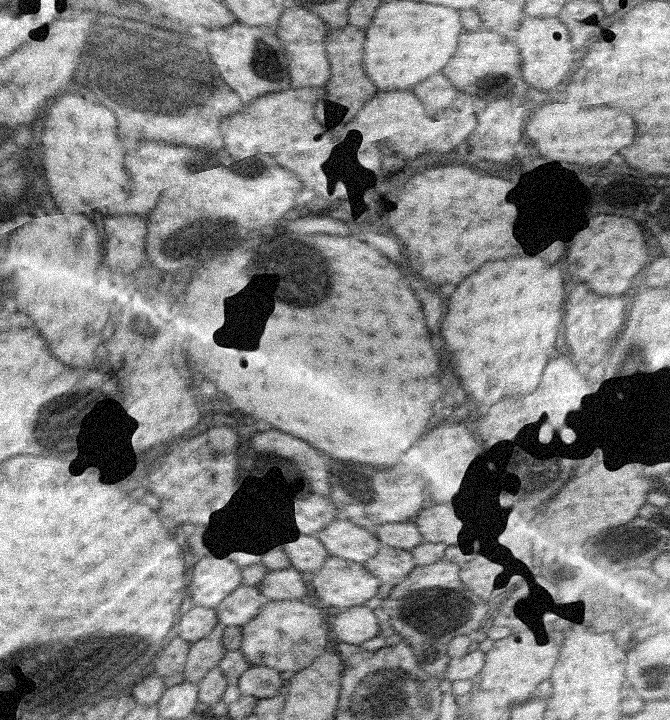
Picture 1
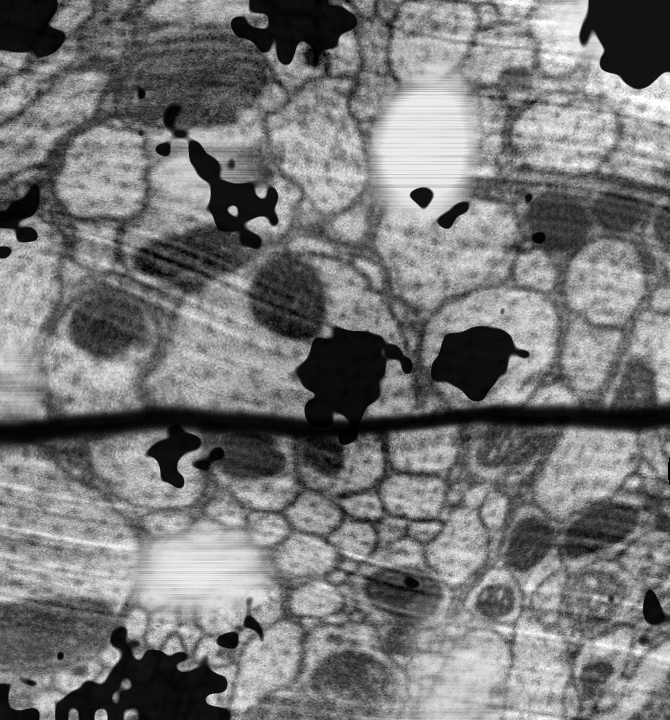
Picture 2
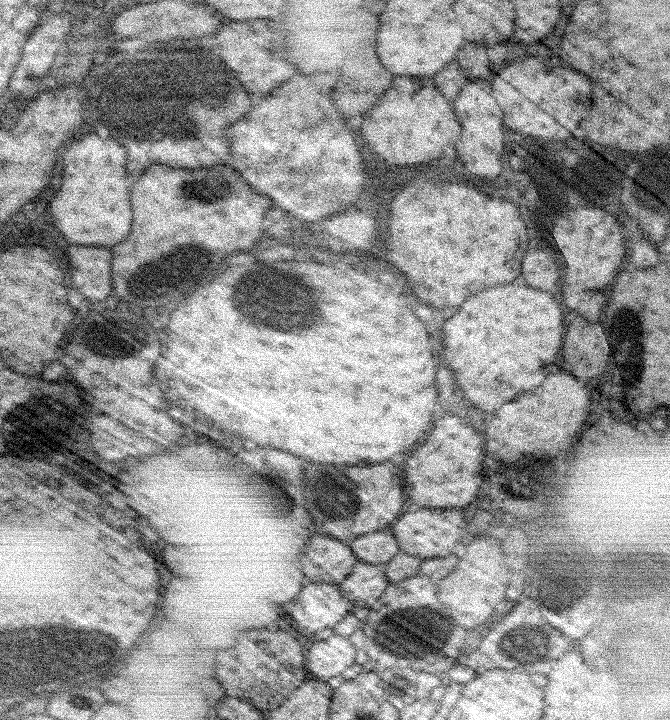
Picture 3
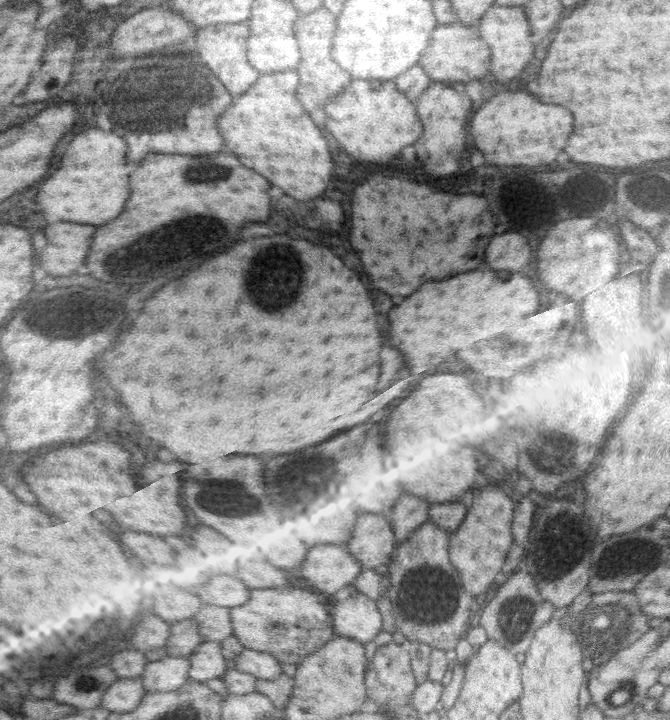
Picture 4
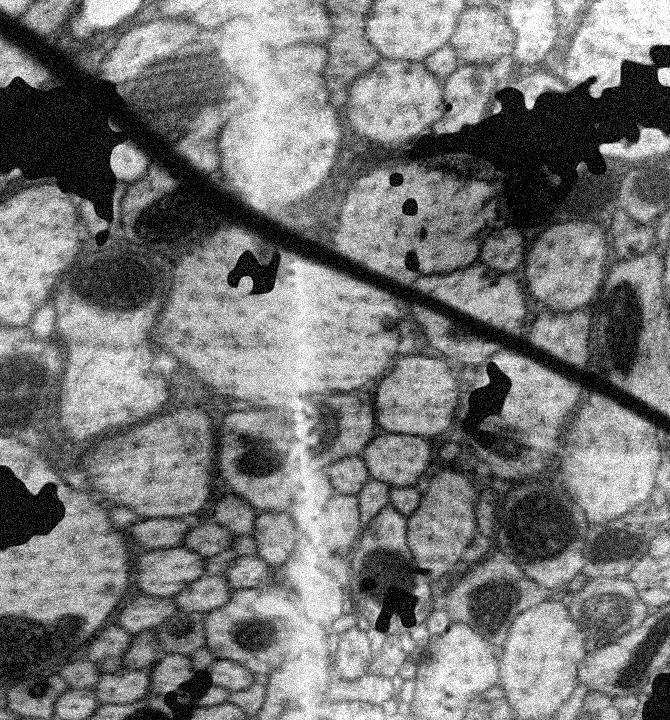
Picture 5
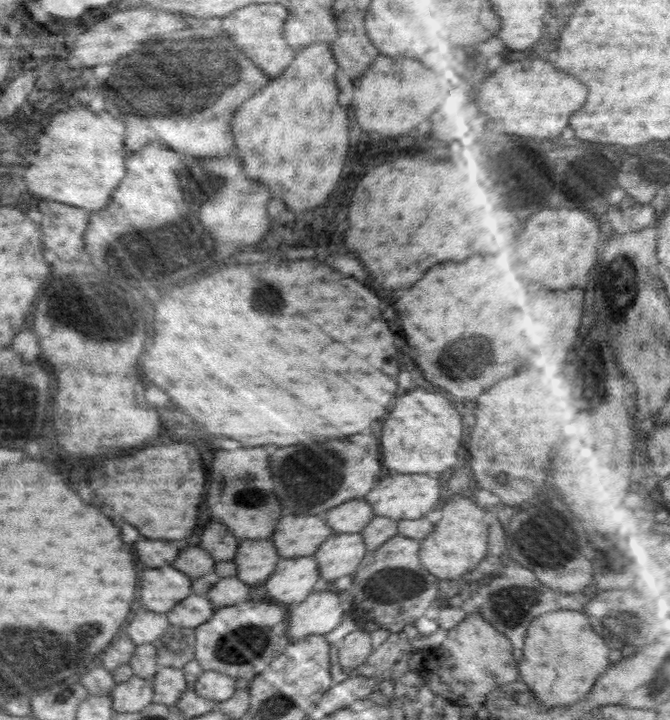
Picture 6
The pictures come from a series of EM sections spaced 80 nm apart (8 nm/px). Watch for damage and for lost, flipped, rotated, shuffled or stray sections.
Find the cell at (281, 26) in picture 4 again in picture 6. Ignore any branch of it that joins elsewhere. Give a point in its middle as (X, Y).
(310, 19)

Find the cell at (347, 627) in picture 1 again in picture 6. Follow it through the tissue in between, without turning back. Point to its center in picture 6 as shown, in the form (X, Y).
(318, 613)

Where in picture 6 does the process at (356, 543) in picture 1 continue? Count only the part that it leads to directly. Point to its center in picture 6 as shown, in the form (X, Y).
(297, 536)

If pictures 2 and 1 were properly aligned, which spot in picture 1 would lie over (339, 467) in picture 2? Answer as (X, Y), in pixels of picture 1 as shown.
(368, 497)

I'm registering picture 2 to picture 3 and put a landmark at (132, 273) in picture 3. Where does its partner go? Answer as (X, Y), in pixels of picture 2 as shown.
(135, 243)

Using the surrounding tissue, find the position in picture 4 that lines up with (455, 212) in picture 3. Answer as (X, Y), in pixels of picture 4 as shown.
(416, 212)

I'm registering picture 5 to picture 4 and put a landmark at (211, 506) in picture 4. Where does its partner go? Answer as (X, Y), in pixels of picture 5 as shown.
(247, 469)

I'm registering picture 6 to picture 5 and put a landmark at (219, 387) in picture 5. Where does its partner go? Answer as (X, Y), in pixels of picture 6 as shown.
(215, 427)

